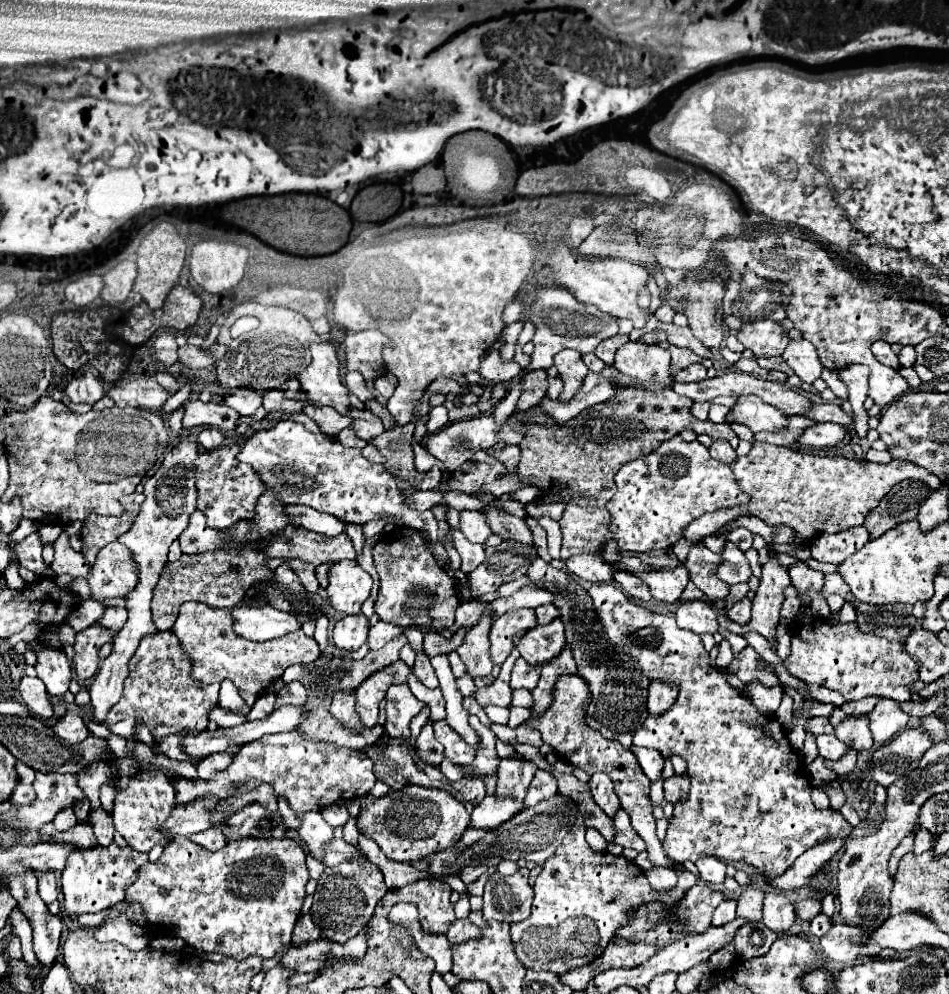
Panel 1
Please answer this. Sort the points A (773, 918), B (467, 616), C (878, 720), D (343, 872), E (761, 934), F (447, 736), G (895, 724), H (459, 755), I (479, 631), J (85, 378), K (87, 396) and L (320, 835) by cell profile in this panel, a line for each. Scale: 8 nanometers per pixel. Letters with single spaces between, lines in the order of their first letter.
A
B
C G
D
E
F H
I
J K
L

